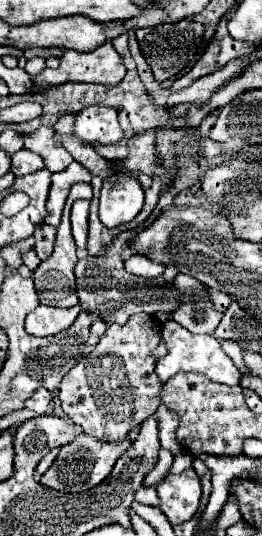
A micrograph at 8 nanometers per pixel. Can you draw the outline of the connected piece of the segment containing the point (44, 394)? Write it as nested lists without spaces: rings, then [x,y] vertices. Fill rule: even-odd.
[[[38,388],[36,394],[32,394],[30,400],[26,402],[26,408],[36,412],[36,414],[46,414],[46,408],[48,408],[50,400],[52,400],[52,394],[46,388]]]

